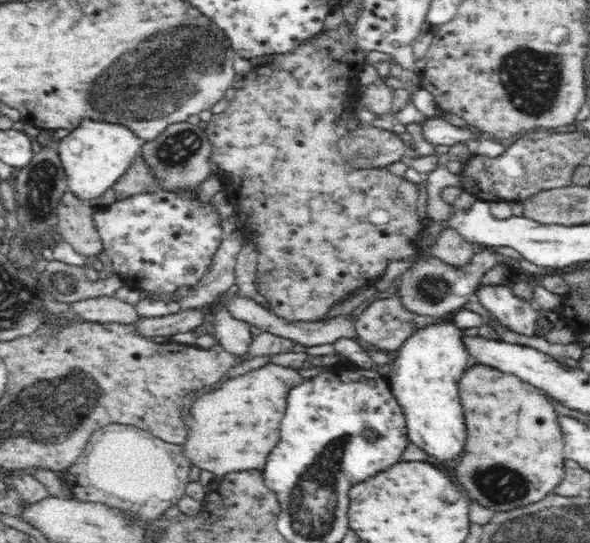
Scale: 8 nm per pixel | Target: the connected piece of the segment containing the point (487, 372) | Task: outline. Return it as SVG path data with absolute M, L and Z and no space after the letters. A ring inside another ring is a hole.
M479 363L466 371L463 379L458 379L458 391L463 399L463 415L467 415L467 441L471 441L471 449L467 449L467 455L463 455L459 471L453 471L461 491L465 489L469 497L495 512L511 511L541 501L553 493L566 474L564 441L557 411L544 392L516 375Z

